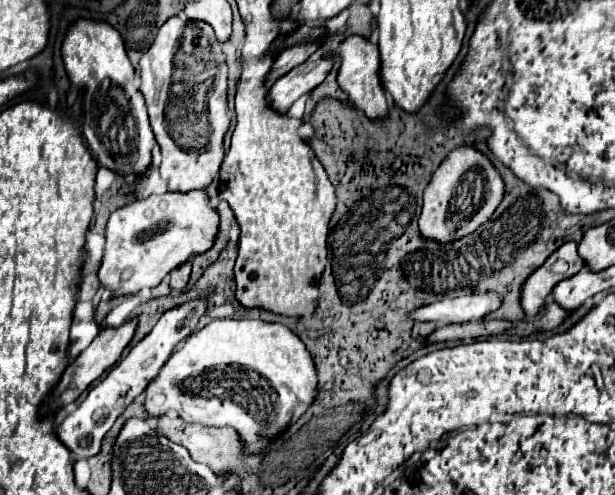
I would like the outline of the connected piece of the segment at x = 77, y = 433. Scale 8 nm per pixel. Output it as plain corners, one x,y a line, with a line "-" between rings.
194,300
194,302
188,302
184,306
178,306
178,308
168,310
158,320
158,324
152,328
152,332
144,340
140,340
128,352
128,356
124,360
120,360
108,372
108,376
98,386
94,386
88,392
88,396
84,398
84,402
74,412
70,412
64,418
62,424
58,424
54,428
54,432
58,434
58,440
72,452
74,462
78,462
82,458
96,456
100,452
102,438
114,426
116,418
134,402
134,398
138,394
142,394
146,390
150,378
154,380
158,376
158,372
164,366
166,358
170,358
170,354
174,352
174,346
178,342
182,342
194,330
194,326
198,324
198,320
202,318
204,312
206,312
206,300

